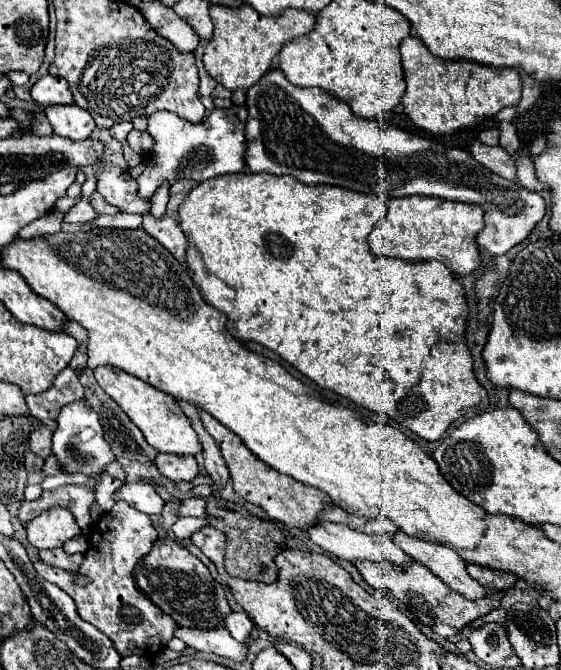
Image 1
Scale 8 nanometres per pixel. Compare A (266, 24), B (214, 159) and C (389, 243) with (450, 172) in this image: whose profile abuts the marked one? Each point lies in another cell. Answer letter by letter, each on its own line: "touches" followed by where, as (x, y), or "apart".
A: touches (260, 78)
B: touches (245, 139)
C: touches (451, 200)

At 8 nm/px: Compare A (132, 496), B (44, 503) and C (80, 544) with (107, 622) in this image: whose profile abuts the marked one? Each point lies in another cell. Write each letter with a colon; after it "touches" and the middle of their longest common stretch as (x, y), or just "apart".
A: touches (132, 507)
B: touches (90, 525)
C: touches (88, 543)

